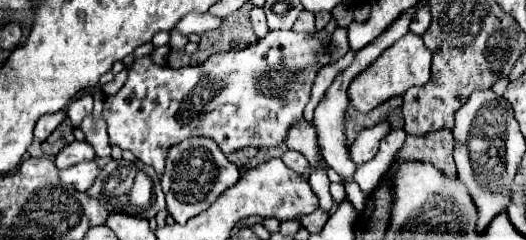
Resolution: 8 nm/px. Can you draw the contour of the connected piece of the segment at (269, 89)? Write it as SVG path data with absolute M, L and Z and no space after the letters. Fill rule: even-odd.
M291 30L267 32L257 44L239 52L209 56L203 64L173 70L157 66L149 56L137 58L129 80L103 104L109 142L131 150L141 162L163 172L167 150L189 138L209 136L229 154L245 146L271 148L303 118L317 70L329 64L325 44L317 36Z

